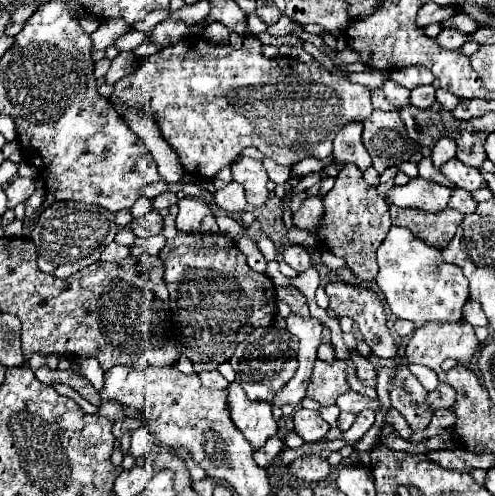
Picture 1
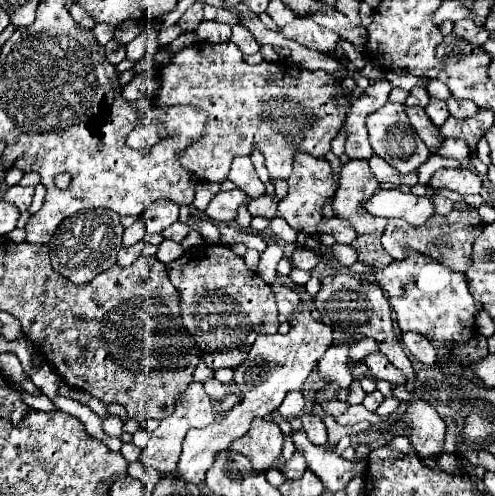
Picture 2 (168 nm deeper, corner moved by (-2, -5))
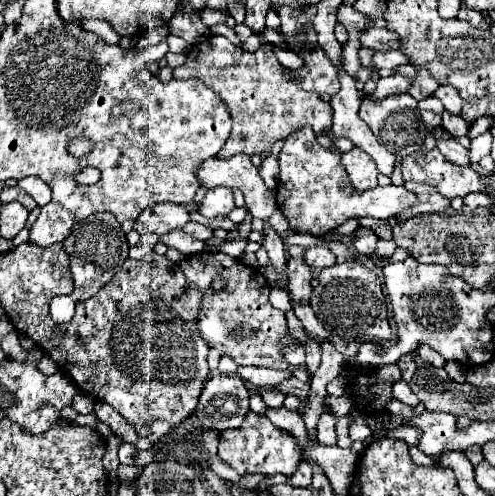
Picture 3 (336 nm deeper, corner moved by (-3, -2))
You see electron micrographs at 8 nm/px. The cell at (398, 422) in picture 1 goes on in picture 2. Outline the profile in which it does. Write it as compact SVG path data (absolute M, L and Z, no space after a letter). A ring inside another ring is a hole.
M327 401L327 403L321 403L321 407L327 411L327 413L331 413L333 417L339 417L341 413L345 413L347 409L349 409L349 403L347 401Z

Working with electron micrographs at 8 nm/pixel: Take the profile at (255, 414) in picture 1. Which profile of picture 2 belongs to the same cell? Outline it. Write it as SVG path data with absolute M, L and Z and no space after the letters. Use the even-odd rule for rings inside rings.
M257 417L253 419L251 429L231 443L231 449L249 457L253 471L265 473L269 469L275 469L275 463L281 457L283 433L277 423Z

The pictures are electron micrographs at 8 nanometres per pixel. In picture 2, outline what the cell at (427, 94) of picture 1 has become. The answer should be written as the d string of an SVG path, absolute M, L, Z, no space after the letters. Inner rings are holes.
M431 97L431 99L429 99L429 105L425 107L425 111L427 111L429 119L431 119L435 125L441 125L441 123L449 117L449 111L447 111L445 101L435 99L435 97Z

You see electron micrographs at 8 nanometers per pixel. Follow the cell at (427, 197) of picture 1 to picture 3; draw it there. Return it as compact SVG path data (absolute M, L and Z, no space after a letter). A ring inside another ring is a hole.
M300 128L286 138L280 152L280 182L276 186L276 202L282 214L290 222L290 230L296 234L320 236L332 228L342 226L350 218L390 218L396 212L416 204L416 194L404 186L376 186L366 192L354 192L348 174L340 162L340 152L324 148L316 142L314 130Z

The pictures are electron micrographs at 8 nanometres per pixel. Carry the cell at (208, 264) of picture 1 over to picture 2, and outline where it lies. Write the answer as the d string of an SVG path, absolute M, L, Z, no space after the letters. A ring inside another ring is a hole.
M219 243L187 249L167 265L167 271L181 297L183 325L193 335L201 359L211 371L221 367L235 369L247 357L257 335L277 333L279 313L273 289L245 267L243 257L235 255L229 245Z

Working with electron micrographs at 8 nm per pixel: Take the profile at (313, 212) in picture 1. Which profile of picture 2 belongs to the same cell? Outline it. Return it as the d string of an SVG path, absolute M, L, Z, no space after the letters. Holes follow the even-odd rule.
M323 217L321 227L317 227L317 235L323 235L323 233L333 235L337 243L347 243L347 245L355 239L353 227L345 219L337 219L337 217Z

